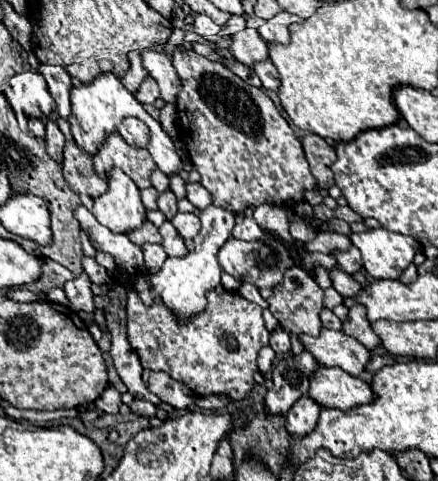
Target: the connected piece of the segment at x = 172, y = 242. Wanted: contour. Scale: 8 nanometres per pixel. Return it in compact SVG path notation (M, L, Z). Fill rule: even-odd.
M165 221L159 227L159 233L163 235L163 247L165 247L165 253L169 257L183 257L183 253L187 253L183 237L179 235L179 231L169 221Z

